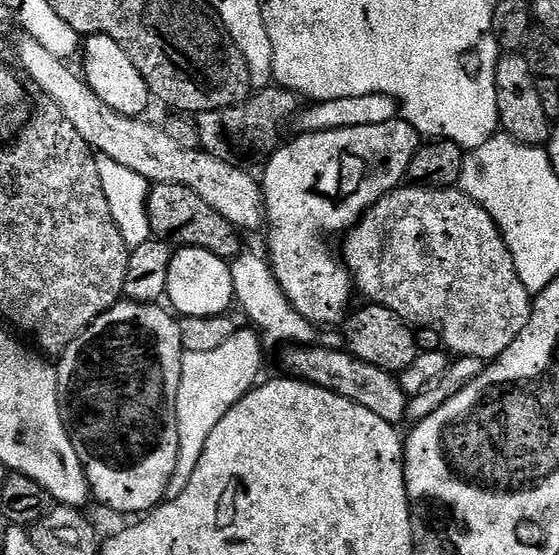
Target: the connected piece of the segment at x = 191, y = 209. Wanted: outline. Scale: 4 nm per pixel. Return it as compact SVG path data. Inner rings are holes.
M152 184L148 189L148 217L150 230L157 240L185 248L210 250L210 254L226 261L231 261L241 251L237 228L226 222L214 206L202 202L194 190L181 184Z

